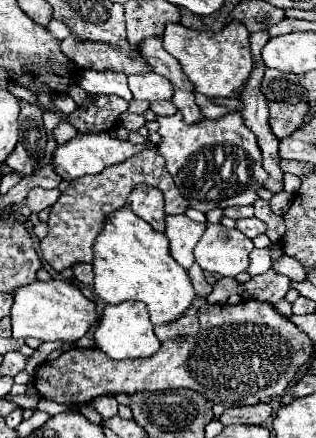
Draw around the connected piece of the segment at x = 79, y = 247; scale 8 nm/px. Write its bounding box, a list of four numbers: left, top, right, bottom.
[41,148,189,272]

